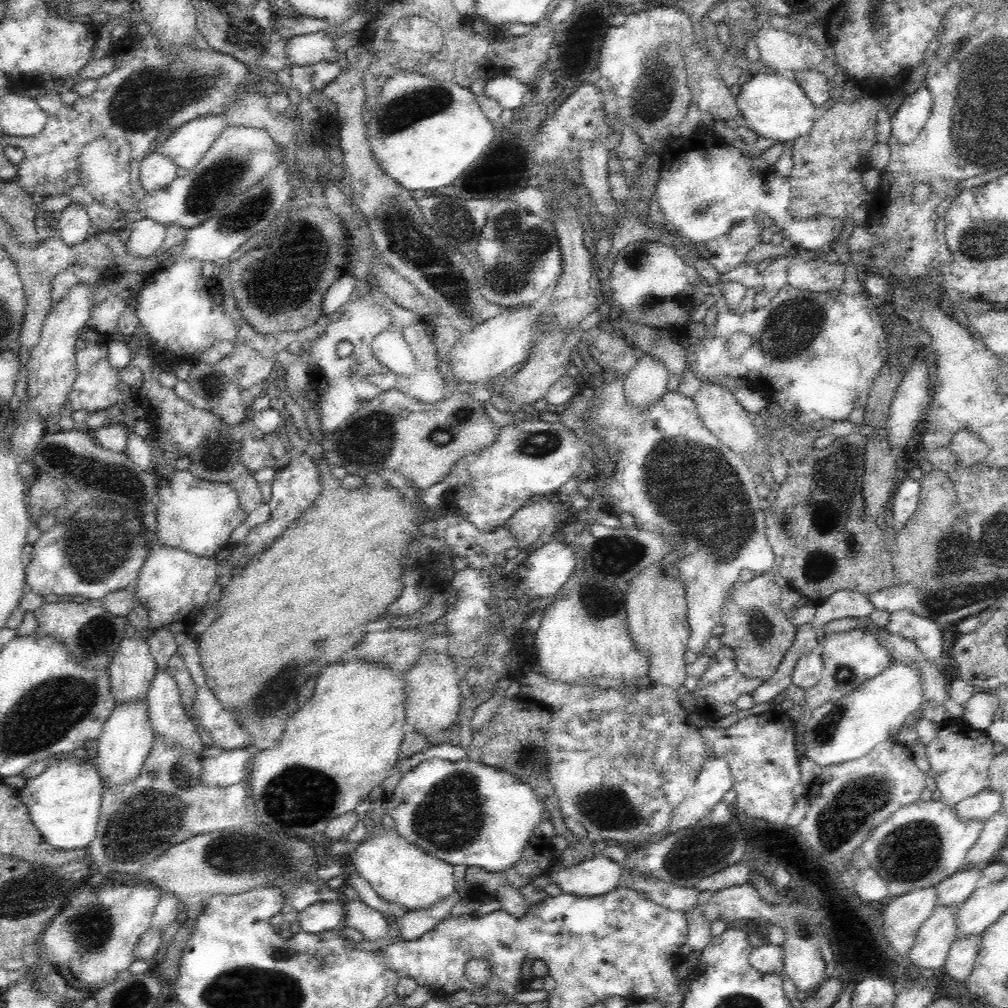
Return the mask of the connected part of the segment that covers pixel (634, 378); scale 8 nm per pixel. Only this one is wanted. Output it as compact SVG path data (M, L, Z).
M640 353L636 364L623 376L626 400L637 408L646 408L667 392L669 370L661 360Z

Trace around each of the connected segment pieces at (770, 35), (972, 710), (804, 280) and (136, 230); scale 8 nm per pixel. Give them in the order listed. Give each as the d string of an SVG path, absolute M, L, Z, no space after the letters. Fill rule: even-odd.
M765 26L753 37L759 49L759 60L777 73L824 66L822 49L806 36L788 33L787 29Z
M994 691L976 692L963 706L963 718L968 725L978 731L985 731L994 721L999 708L999 698Z
M799 256L790 257L787 284L809 292L828 292L842 286L846 267L839 261L802 260Z
M145 218L132 223L123 233L128 257L150 258L162 246L167 228L159 222Z

